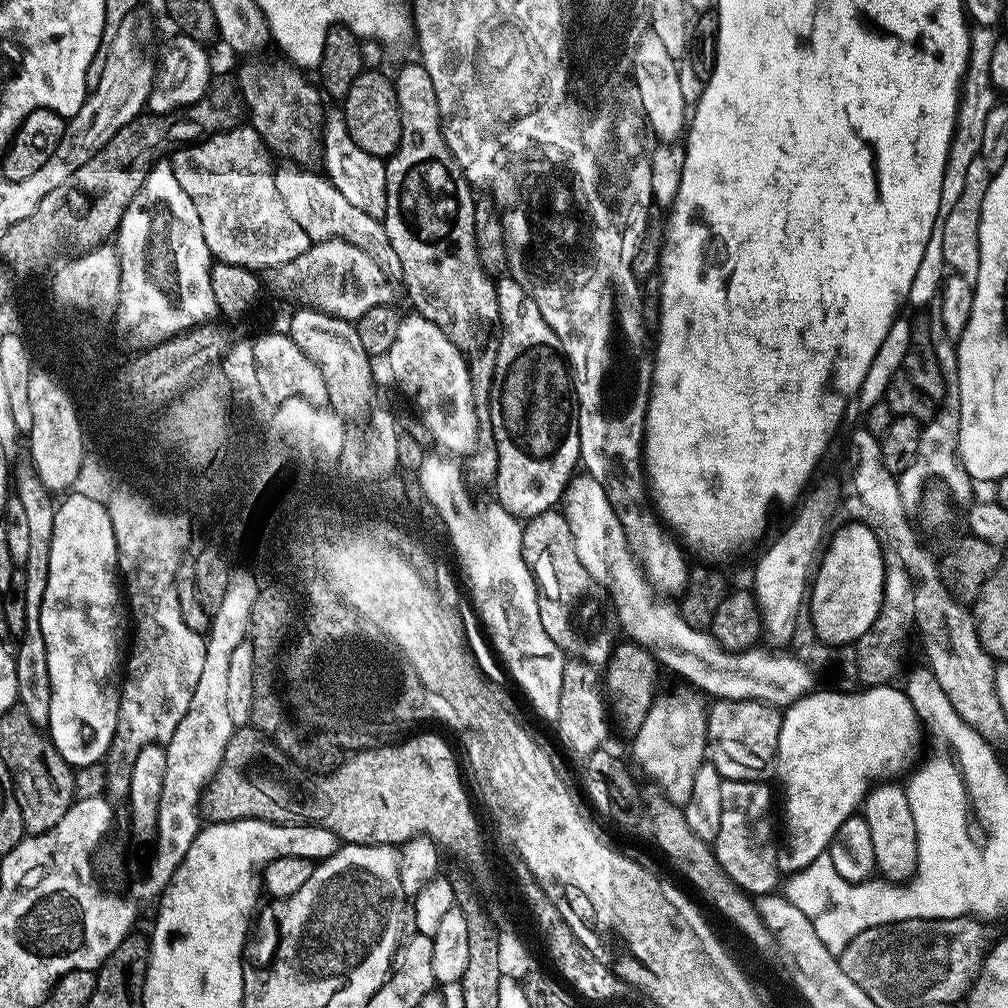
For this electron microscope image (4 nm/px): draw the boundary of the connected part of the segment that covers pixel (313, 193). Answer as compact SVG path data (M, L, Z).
M280 172L275 173L278 194L286 202L286 210L290 210L290 218L306 230L309 241L330 240L333 238L347 238L356 247L371 249L371 244L381 243L382 224L377 217L365 216L364 213L351 208L338 194L338 190L323 175L315 176L312 172Z

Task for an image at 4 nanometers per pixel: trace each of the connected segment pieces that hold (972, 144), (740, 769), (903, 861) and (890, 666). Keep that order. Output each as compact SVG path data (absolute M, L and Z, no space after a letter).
M986 58L973 59L968 65L966 81L962 86L962 101L958 110L956 134L952 138L952 149L948 152L948 165L942 178L942 198L938 206L938 218L934 218L934 226L926 242L922 262L918 262L918 274L914 274L914 282L908 291L908 300L920 306L926 306L930 298L938 295L946 279L946 265L942 258L942 222L948 211L954 207L954 202L958 202L958 197L962 194L966 183L966 170L969 169L970 162L974 162L980 155L982 129L986 127L986 114L990 114L990 110L997 103L998 96L988 76L989 70L990 62Z
M721 700L707 709L707 755L726 780L767 781L776 767L782 712L763 700Z
M880 782L869 787L862 814L866 818L866 826L870 826L876 872L883 879L893 882L902 882L911 877L918 856L918 830L914 826L914 814L910 810L907 791L901 785L899 788L896 782Z
M889 551L886 556L886 567L884 569L884 601L880 607L878 618L874 618L874 626L866 630L859 640L854 644L854 655L856 657L855 671L860 672L861 685L864 686L888 686L900 672L900 659L904 656L904 631L913 627L914 614L914 588L911 581L900 584L904 580L906 570L900 572L903 564L899 560L896 551Z

